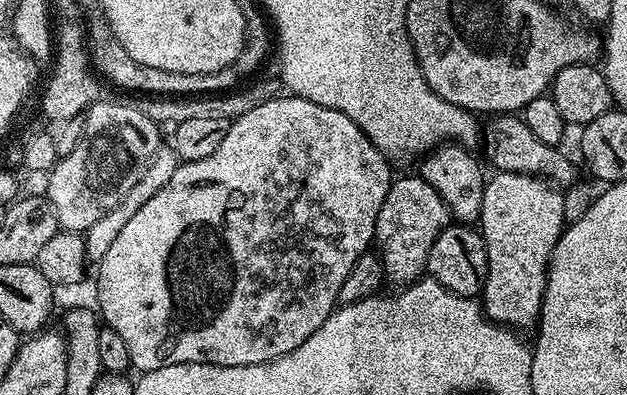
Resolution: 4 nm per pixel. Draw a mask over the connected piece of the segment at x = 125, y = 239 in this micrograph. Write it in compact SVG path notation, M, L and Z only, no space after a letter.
M285 93L280 99L266 101L265 104L251 109L251 113L243 113L243 117L230 122L227 137L223 137L219 149L215 149L215 153L211 153L211 157L202 157L199 161L191 161L190 163L178 162L175 173L171 173L171 181L167 181L167 185L163 185L163 189L159 189L159 193L155 193L155 197L151 197L151 201L147 201L147 205L143 205L143 209L139 209L139 213L135 213L135 217L131 217L131 221L127 221L126 227L119 232L119 237L115 237L111 249L107 249L105 256L99 260L98 267L101 268L97 271L97 303L95 302L95 307L104 326L115 329L115 333L119 333L119 337L123 337L123 342L127 344L127 353L131 353L131 364L134 368L138 367L138 372L141 373L163 369L167 365L183 365L184 363L206 363L220 367L259 365L283 357L283 353L291 353L291 349L299 349L299 345L303 345L303 341L307 341L307 337L311 337L311 333L315 333L315 329L319 329L319 325L323 325L323 321L327 321L329 314L338 306L339 289L343 289L343 280L346 279L347 273L351 273L351 265L355 265L355 261L359 261L359 257L366 254L374 242L375 221L379 217L379 209L383 209L383 201L395 178L395 172L389 166L391 166L390 160L366 137L363 129L359 129L359 125L355 125L355 121L351 121L351 117L339 113L339 109L327 109L327 105L315 105L315 101L307 101L298 95Z

